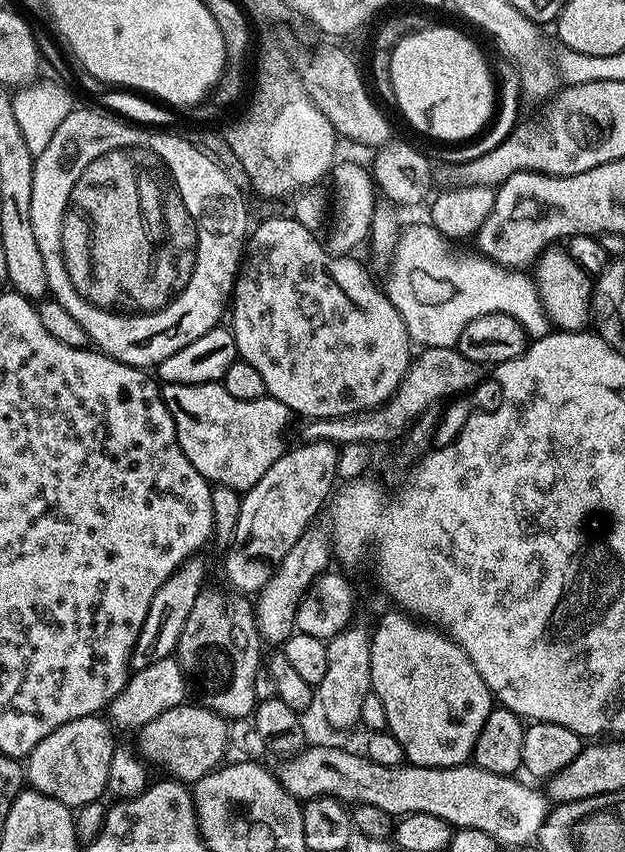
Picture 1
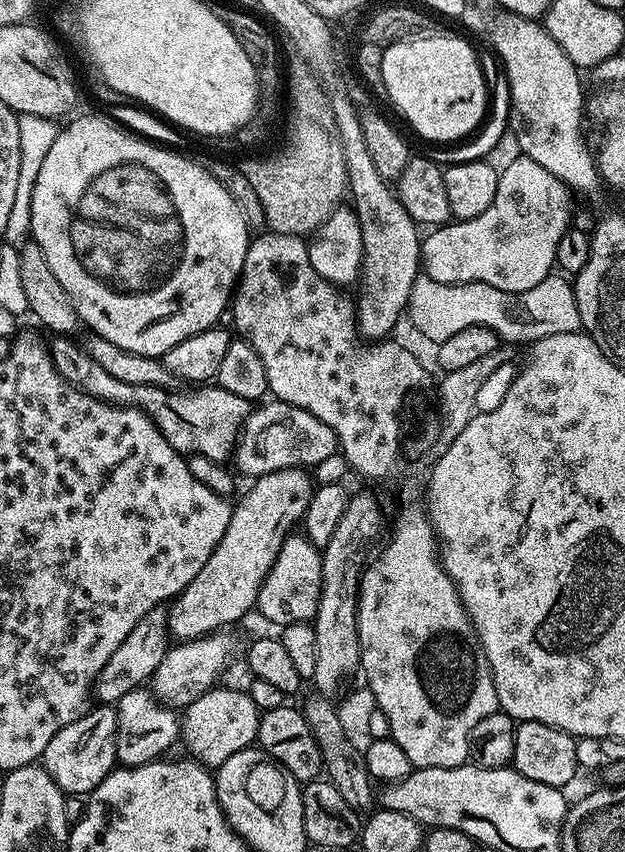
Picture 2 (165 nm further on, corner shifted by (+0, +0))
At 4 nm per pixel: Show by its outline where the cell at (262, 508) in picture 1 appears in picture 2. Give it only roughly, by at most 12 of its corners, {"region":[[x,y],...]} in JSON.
{"region":[[302,468],[255,477],[168,634],[197,640],[256,608],[314,491]]}

